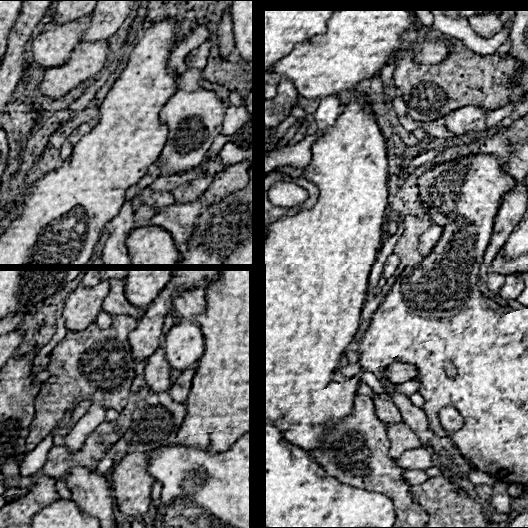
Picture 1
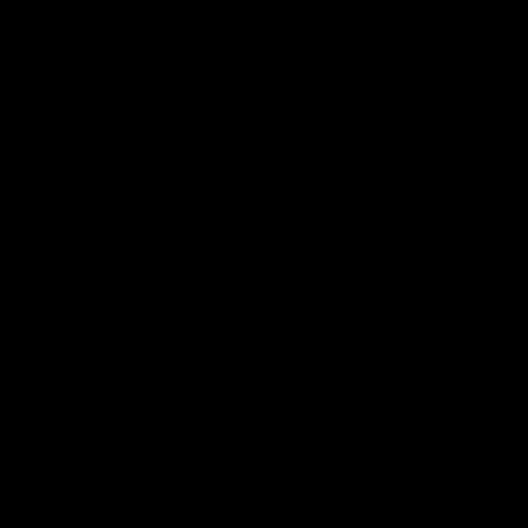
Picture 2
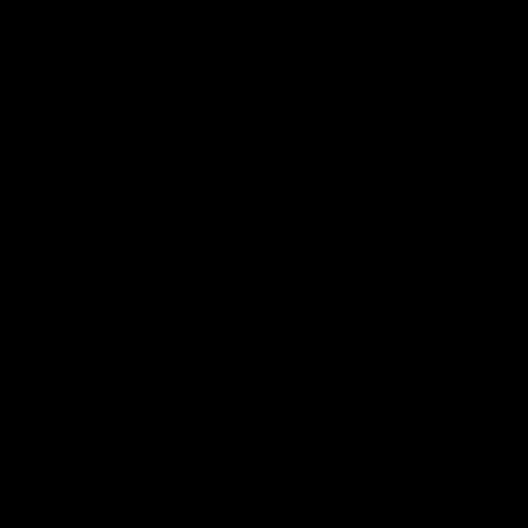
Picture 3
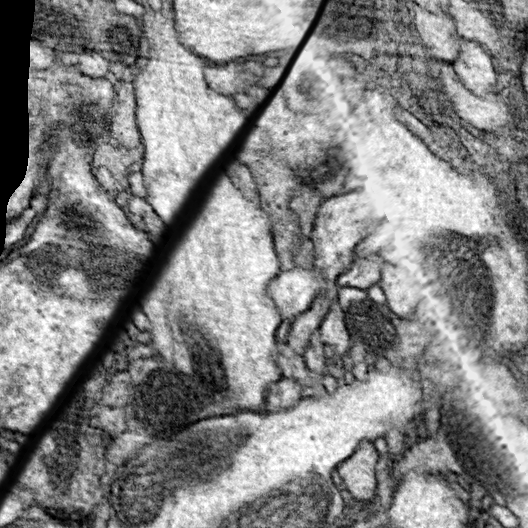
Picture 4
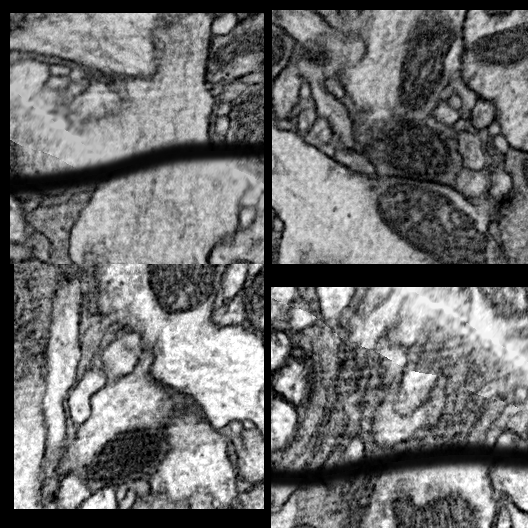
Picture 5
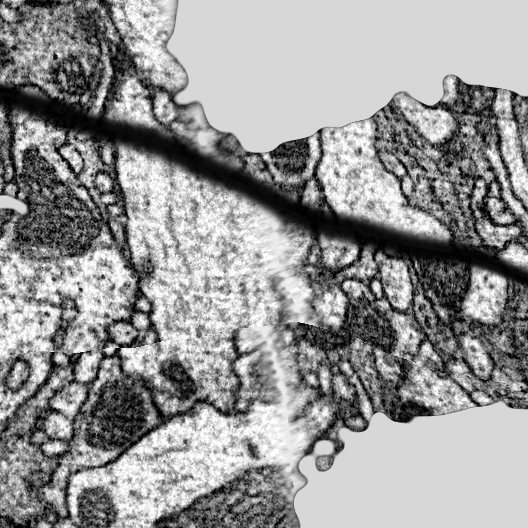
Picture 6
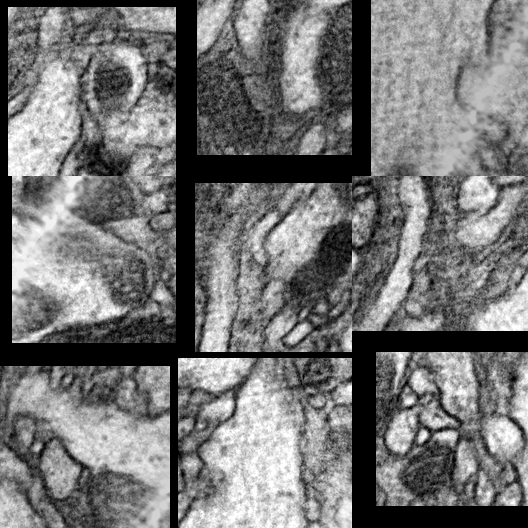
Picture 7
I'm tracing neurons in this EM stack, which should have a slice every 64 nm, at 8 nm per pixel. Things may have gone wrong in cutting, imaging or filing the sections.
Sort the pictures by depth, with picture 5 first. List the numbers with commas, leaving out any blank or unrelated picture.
5, 4, 7, 6, 1

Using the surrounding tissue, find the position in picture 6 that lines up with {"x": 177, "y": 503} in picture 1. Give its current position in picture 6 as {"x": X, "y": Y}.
{"x": 267, "y": 476}

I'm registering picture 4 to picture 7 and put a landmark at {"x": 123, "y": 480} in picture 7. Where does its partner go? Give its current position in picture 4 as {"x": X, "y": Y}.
{"x": 295, "y": 480}

